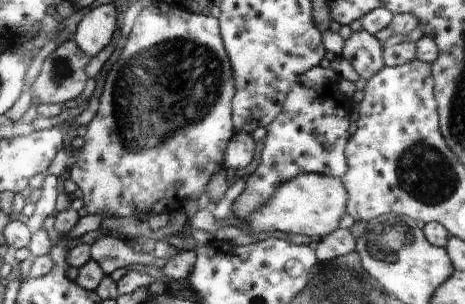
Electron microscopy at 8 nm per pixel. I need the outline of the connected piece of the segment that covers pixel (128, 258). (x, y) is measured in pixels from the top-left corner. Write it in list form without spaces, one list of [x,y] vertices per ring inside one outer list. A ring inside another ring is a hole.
[[[107,232],[90,245],[90,257],[108,276],[116,269],[128,265],[148,266],[148,263],[155,260],[153,254],[136,252],[132,243],[125,242],[122,236]]]

